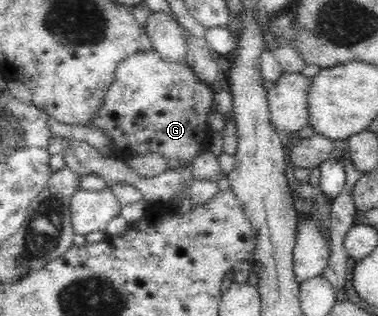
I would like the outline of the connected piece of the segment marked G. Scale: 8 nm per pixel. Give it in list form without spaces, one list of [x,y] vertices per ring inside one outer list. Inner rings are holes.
[[[154,47],[150,50],[140,50],[131,54],[118,63],[114,82],[106,90],[104,104],[98,110],[98,118],[89,126],[103,130],[110,140],[115,143],[115,155],[118,158],[129,158],[138,153],[148,151],[158,152],[170,163],[170,168],[180,165],[190,165],[201,145],[207,143],[210,129],[207,125],[206,115],[213,110],[213,96],[217,87],[206,86],[200,80],[188,61],[170,62],[164,59]]]

